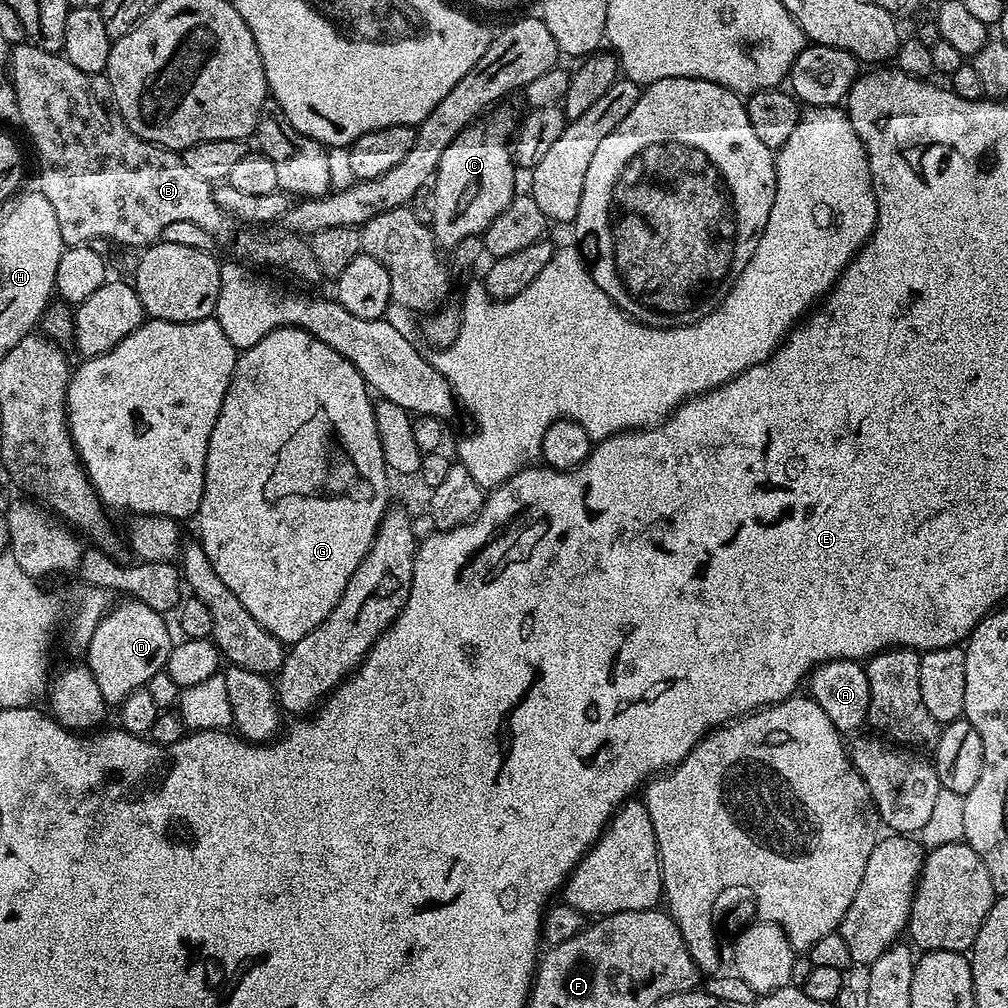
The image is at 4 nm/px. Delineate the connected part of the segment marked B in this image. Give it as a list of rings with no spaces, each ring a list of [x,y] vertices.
[[[31,42],[13,47],[10,71],[13,80],[10,86],[16,95],[16,116],[24,123],[40,159],[38,191],[49,200],[50,206],[54,206],[65,245],[95,241],[97,232],[100,236],[109,236],[116,244],[143,250],[157,243],[171,224],[193,224],[204,232],[220,232],[230,224],[229,217],[224,215],[218,202],[214,202],[213,185],[206,178],[193,174],[179,151],[151,144],[129,130],[128,123],[112,102],[112,87],[107,75],[86,74],[63,54],[35,48]]]

